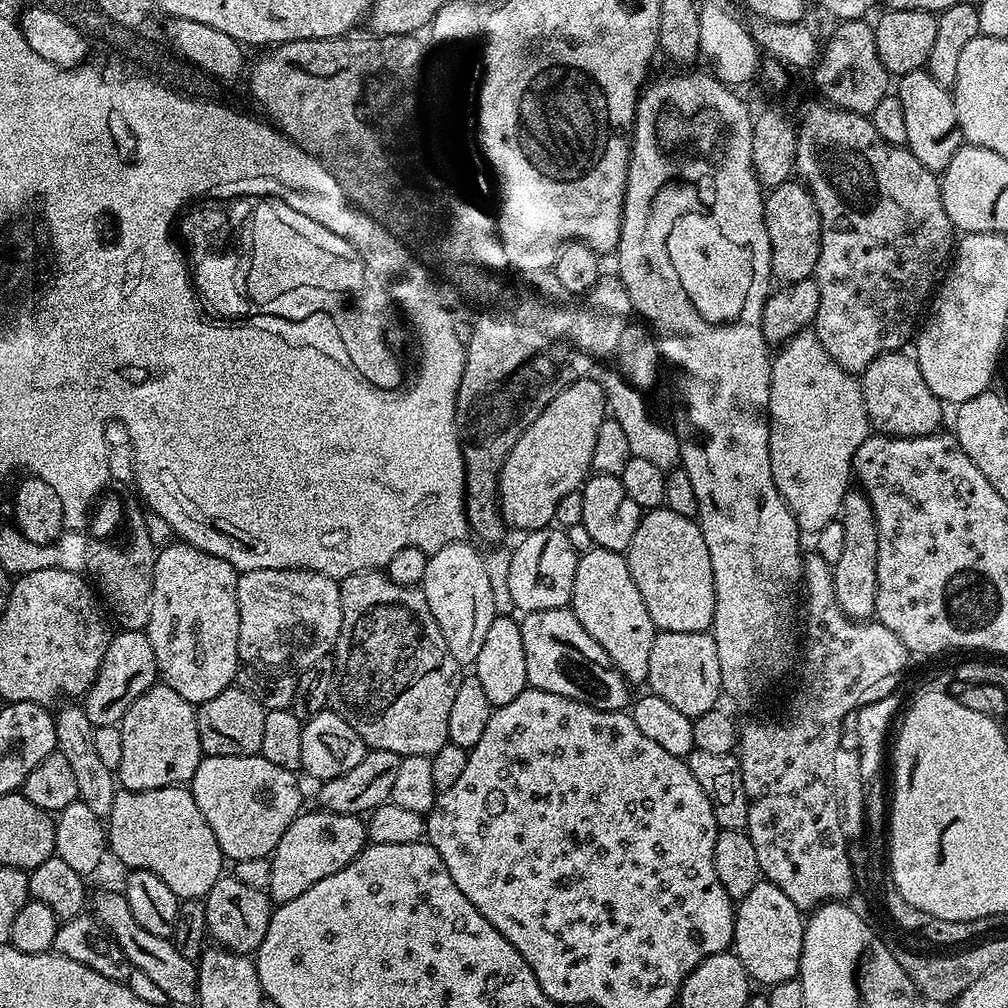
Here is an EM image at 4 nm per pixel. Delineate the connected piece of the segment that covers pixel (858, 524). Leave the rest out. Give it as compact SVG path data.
M850 490L844 495L838 519L842 530L846 530L846 550L842 550L832 569L838 606L851 620L872 620L878 598L878 526L872 504L863 491Z

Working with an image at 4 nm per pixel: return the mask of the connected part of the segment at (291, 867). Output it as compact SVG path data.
M301 811L296 820L286 826L286 834L282 834L278 846L272 851L266 891L277 905L298 898L298 894L306 894L314 882L330 878L330 874L338 874L338 870L354 862L354 858L366 846L368 829L359 815L319 811Z

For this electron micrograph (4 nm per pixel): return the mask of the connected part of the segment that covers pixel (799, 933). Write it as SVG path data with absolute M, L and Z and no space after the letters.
M766 879L746 894L735 905L736 925L732 943L738 959L749 977L763 986L771 986L778 982L795 980L800 974L800 959L802 958L802 942L804 941L805 913L801 912L778 886Z

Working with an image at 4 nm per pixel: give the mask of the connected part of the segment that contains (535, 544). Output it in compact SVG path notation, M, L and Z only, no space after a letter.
M549 526L527 533L521 540L524 541L517 548L511 549L508 585L513 609L525 613L569 607L578 554L574 546L570 546L567 531L559 526Z

